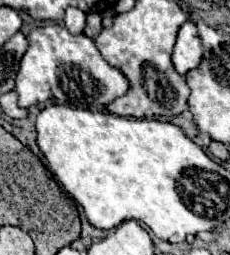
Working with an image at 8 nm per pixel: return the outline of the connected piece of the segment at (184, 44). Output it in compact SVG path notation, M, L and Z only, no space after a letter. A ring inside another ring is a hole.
M184 22L178 30L178 40L172 52L172 64L178 74L186 74L192 68L198 68L202 62L202 42L194 22Z

